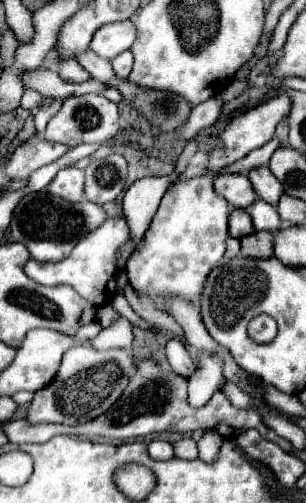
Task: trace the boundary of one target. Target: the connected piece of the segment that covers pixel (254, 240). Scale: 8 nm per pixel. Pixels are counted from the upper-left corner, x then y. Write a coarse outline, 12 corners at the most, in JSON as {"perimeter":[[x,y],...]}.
{"perimeter":[[255,231],[241,239],[241,255],[273,257],[273,235]]}

